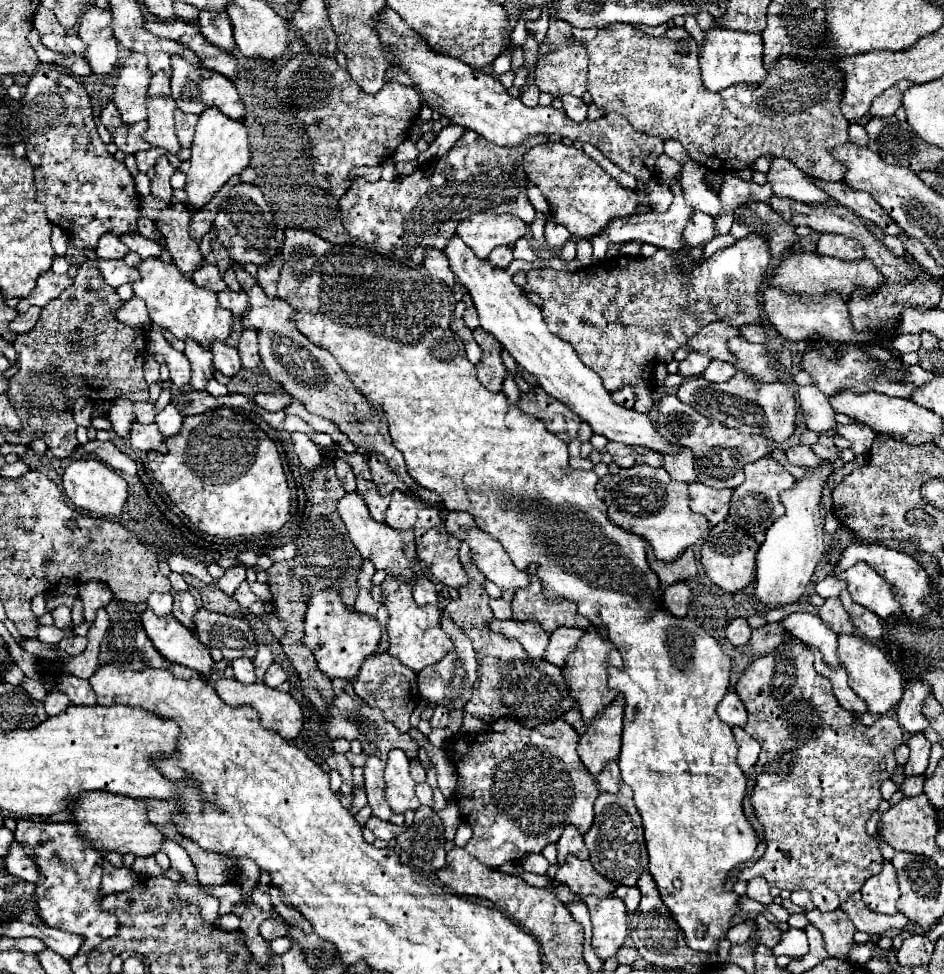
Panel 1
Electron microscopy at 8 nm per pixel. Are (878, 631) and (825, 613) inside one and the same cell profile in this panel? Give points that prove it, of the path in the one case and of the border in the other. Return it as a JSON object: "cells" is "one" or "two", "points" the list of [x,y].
{"cells":"two","points":[[839,597],[842,606],[844,607],[844,610],[848,611],[848,614],[852,617],[852,622],[854,623],[854,626],[859,630],[859,635]]}

